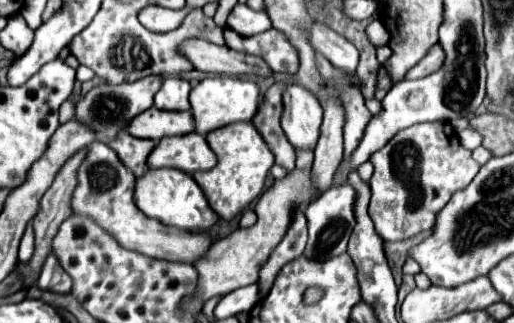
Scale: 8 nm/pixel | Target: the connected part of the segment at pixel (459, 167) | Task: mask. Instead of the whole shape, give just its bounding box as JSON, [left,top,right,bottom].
[368,121,480,241]

